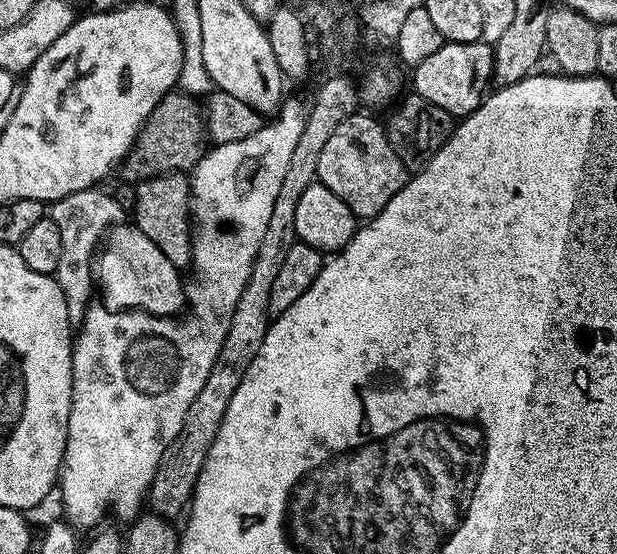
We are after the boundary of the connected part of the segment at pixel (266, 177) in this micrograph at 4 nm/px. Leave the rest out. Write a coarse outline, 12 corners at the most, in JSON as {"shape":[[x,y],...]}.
{"shape":[[306,109],[190,170],[177,319],[89,304],[58,494],[141,516],[250,279]]}

